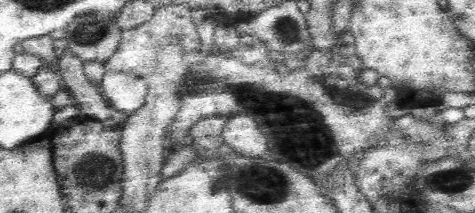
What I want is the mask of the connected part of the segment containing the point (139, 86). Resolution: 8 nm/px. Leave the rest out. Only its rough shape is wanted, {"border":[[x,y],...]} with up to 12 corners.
{"border":[[108,71],[101,92],[125,113],[144,103],[147,81]]}

